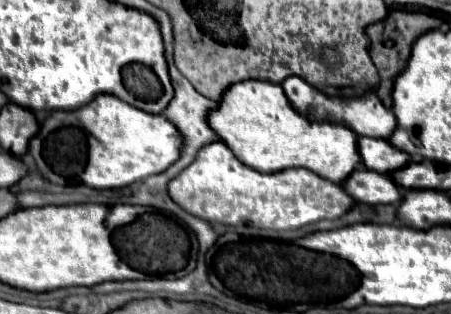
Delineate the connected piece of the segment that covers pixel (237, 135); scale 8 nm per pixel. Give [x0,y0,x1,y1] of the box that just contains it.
[211,81,361,183]

